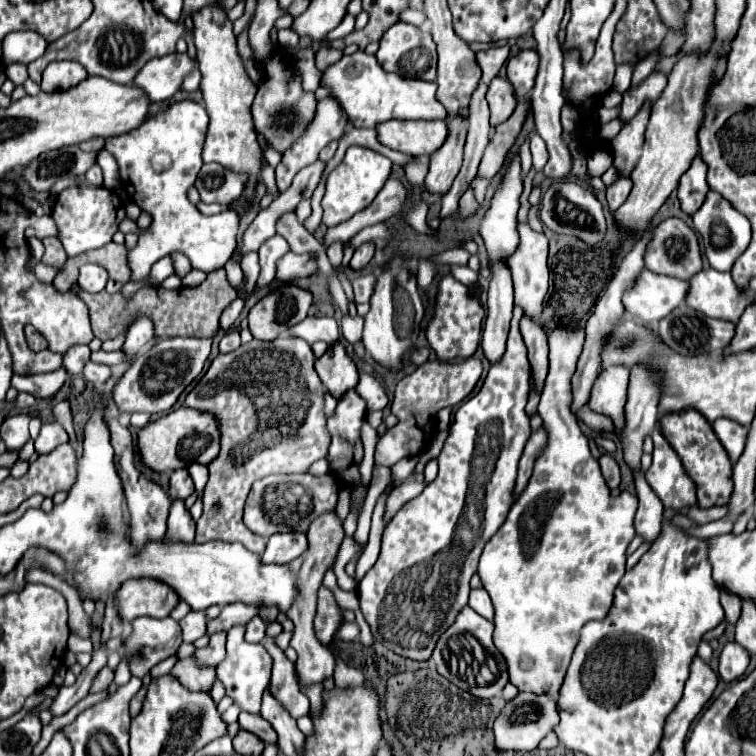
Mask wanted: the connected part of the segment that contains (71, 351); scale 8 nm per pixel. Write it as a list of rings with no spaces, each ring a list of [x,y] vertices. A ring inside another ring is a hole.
[[[73,345],[63,353],[63,367],[69,371],[69,375],[83,373],[83,367],[89,361],[89,355],[91,355],[89,345]]]

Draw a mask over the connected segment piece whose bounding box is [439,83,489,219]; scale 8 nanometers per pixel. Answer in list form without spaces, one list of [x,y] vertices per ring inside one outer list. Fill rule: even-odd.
[[[479,83],[477,91],[471,97],[471,113],[469,113],[469,133],[467,133],[467,143],[465,143],[465,157],[463,157],[463,165],[461,171],[457,173],[453,185],[449,187],[447,195],[443,195],[441,201],[441,219],[451,217],[457,207],[459,207],[459,199],[461,195],[467,191],[471,179],[477,175],[477,167],[479,161],[483,157],[483,151],[487,147],[489,141],[489,107],[487,107],[487,85]]]

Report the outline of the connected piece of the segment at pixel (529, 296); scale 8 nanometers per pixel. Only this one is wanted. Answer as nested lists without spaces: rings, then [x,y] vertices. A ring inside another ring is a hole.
[[[518,222],[518,233],[521,235],[521,243],[507,259],[507,265],[513,275],[513,287],[515,287],[515,305],[519,305],[525,313],[525,317],[539,323],[543,313],[543,301],[549,291],[549,267],[547,267],[547,237],[543,233],[535,233],[529,225]]]

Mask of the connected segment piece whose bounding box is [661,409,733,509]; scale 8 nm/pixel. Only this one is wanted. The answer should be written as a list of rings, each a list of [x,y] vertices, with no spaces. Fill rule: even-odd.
[[[683,409],[677,415],[667,415],[661,419],[661,429],[665,439],[671,443],[675,453],[679,455],[687,475],[697,487],[697,507],[707,509],[715,505],[727,505],[731,499],[731,475],[733,465],[727,457],[727,451],[719,443],[719,439],[713,433],[711,423],[699,415],[699,411]]]

